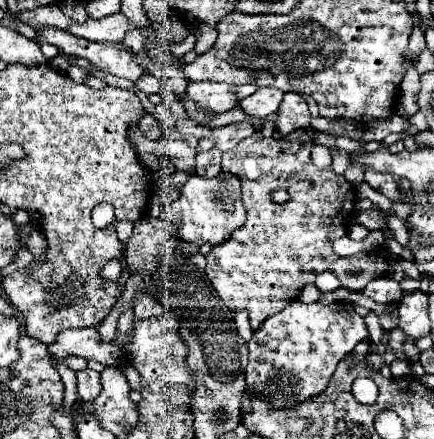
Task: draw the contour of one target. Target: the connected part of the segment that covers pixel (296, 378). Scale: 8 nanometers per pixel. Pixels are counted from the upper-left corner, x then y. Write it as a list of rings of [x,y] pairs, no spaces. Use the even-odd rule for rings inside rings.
[[[293,300],[287,308],[267,318],[247,342],[247,390],[257,396],[269,396],[267,400],[273,410],[289,410],[311,396],[321,394],[339,360],[343,360],[359,342],[367,340],[367,326],[353,308],[353,304],[347,306],[339,302],[323,306],[317,302],[303,304]]]

